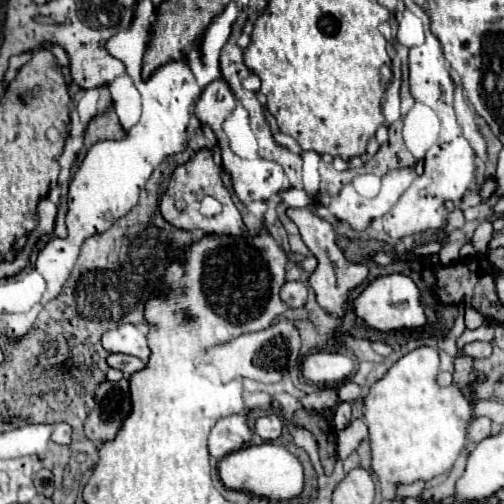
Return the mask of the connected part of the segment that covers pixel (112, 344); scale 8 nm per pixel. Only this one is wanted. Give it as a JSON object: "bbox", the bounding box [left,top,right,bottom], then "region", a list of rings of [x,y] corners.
{"bbox":[102,325,150,361],"region":[[[120,325],[112,331],[106,331],[102,335],[102,347],[110,353],[124,353],[124,355],[134,355],[142,361],[148,359],[150,349],[146,343],[146,335],[134,327],[134,325]]]}

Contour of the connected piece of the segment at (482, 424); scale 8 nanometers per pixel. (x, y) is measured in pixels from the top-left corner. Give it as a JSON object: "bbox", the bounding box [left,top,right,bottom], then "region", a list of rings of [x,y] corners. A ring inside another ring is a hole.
{"bbox":[470,417,492,441],"region":[[[476,417],[472,423],[470,423],[470,437],[474,441],[482,441],[490,435],[490,427],[492,427],[492,421],[488,417]]]}

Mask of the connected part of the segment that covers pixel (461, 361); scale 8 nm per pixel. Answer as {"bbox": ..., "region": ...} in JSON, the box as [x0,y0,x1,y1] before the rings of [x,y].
{"bbox":[454,355,474,385],"region":[[[456,355],[454,357],[454,383],[468,385],[474,379],[472,375],[472,359],[468,355]]]}

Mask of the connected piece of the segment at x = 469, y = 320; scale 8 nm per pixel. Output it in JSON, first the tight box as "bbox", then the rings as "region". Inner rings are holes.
{"bbox":[464,307,484,329],"region":[[[468,307],[468,309],[466,309],[464,323],[466,323],[466,329],[478,329],[478,327],[484,323],[484,317],[482,317],[478,311],[474,311],[472,307]]]}

